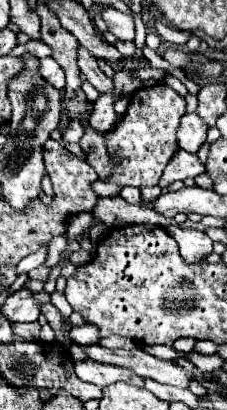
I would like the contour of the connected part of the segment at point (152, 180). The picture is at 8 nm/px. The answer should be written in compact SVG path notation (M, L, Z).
M167 84L139 88L131 94L131 102L121 122L113 128L113 132L105 134L107 150L119 156L119 166L111 172L111 178L95 180L95 194L99 196L115 196L123 186L157 186L163 168L179 150L177 146L177 126L181 116L185 114L185 100Z

